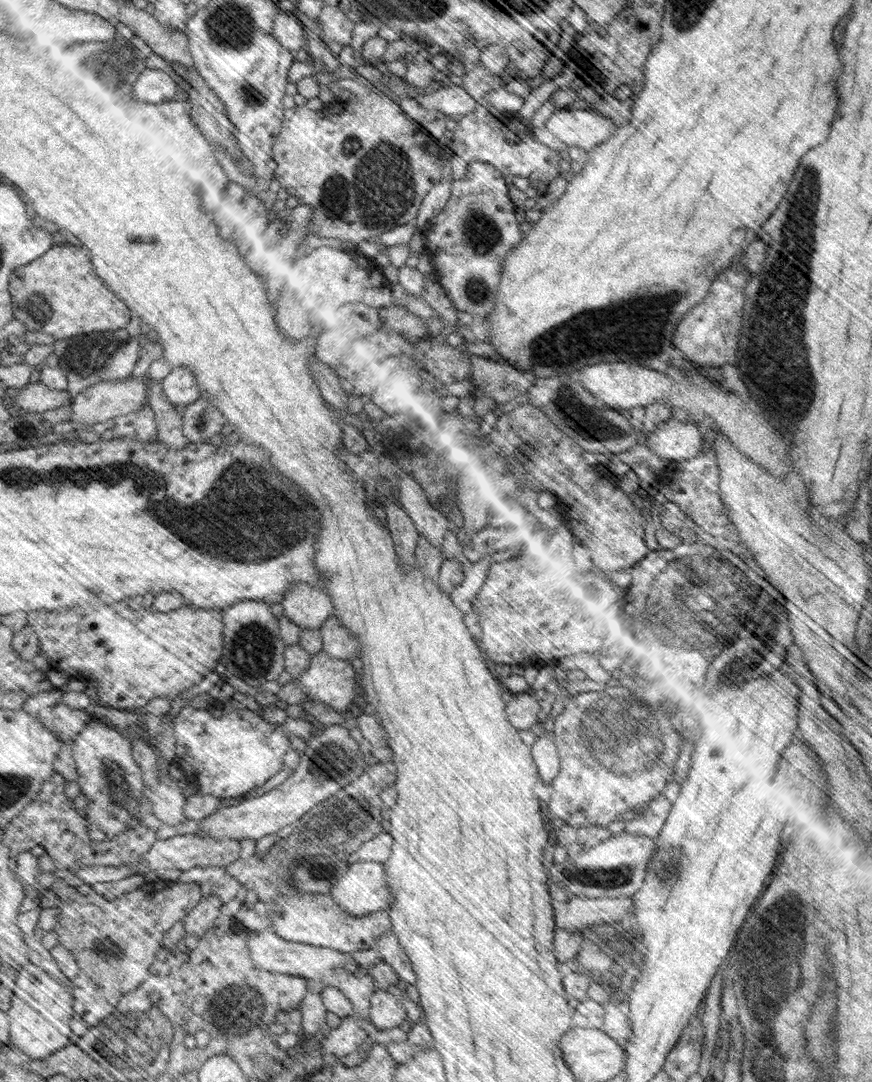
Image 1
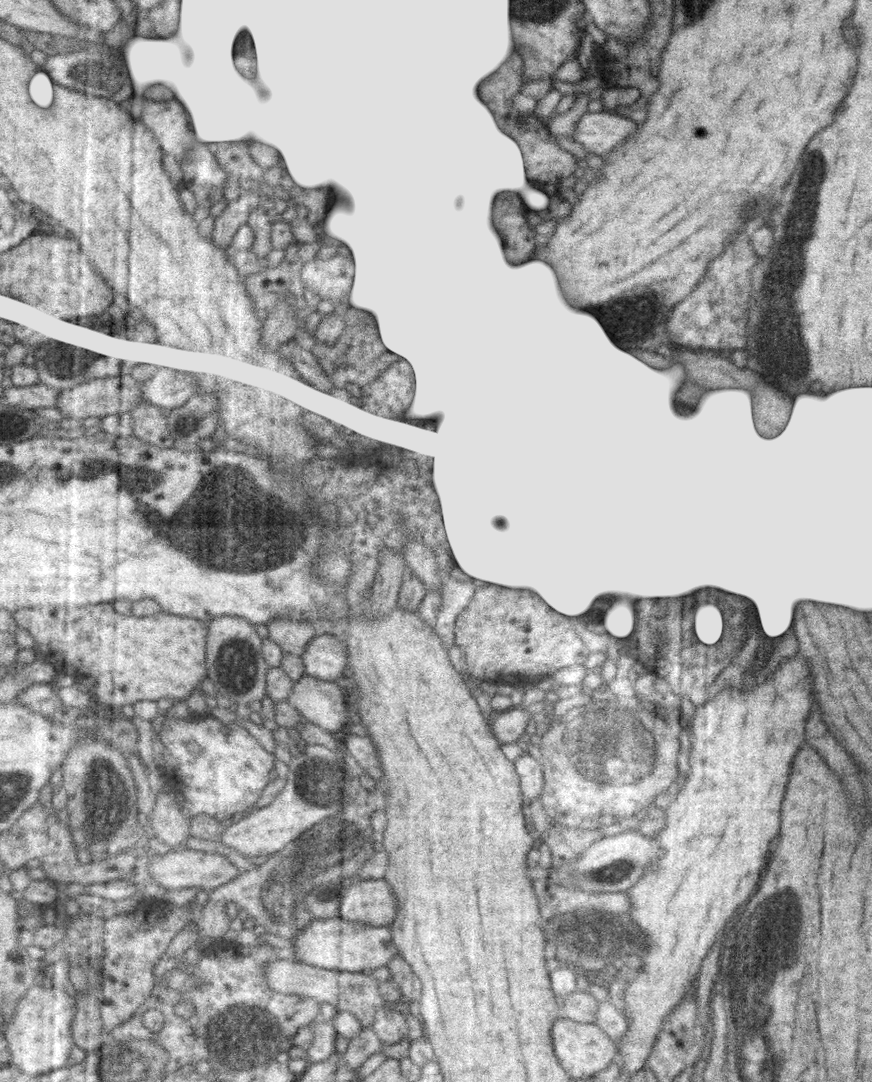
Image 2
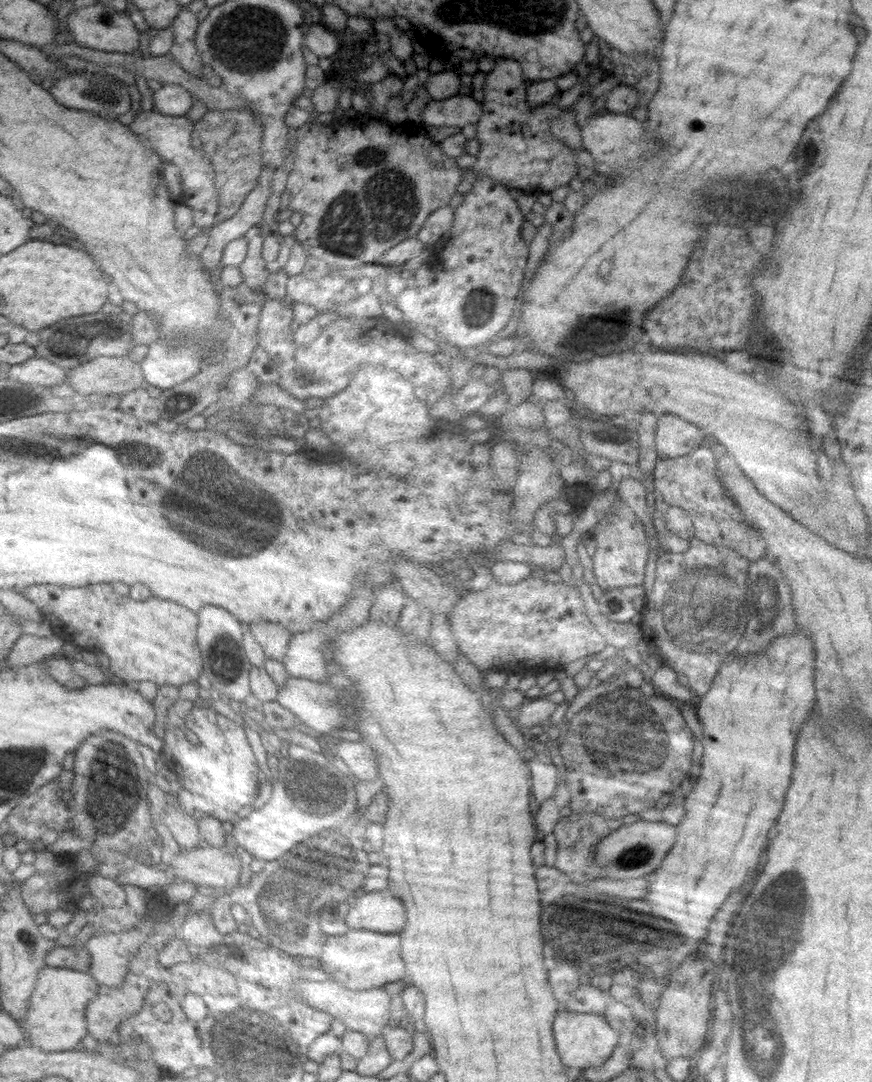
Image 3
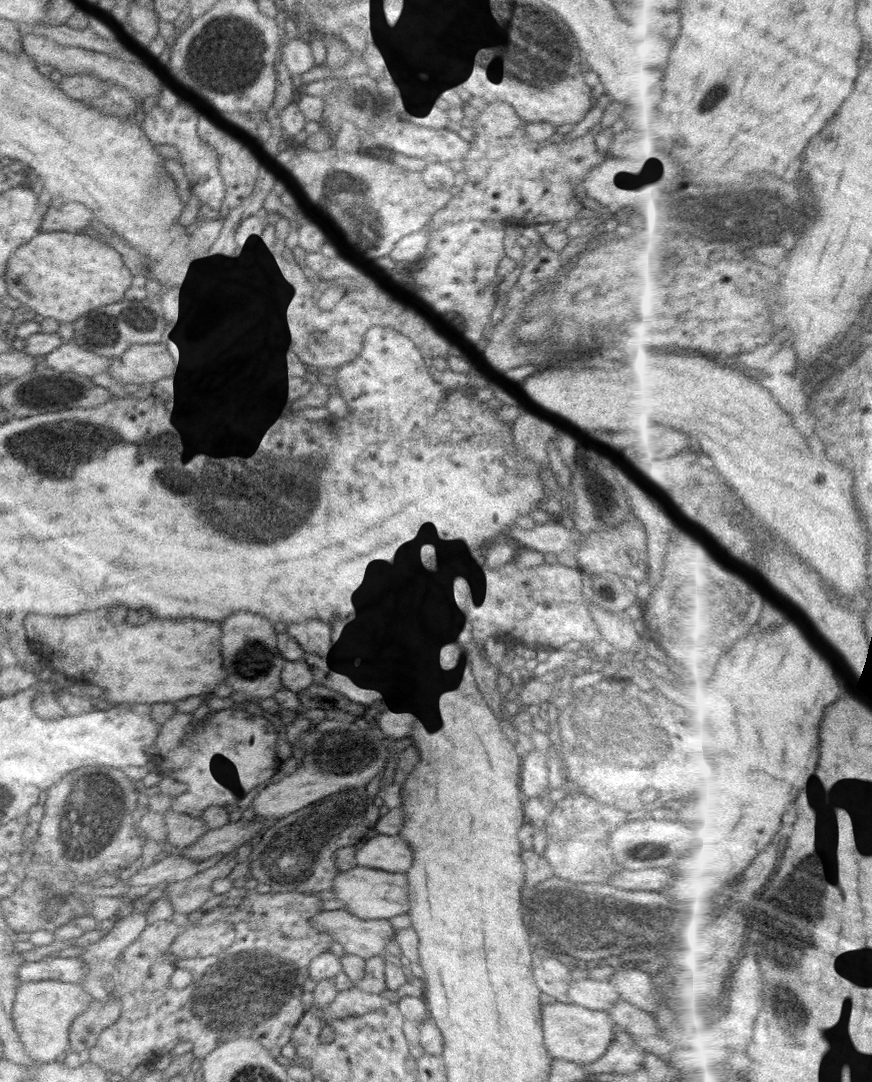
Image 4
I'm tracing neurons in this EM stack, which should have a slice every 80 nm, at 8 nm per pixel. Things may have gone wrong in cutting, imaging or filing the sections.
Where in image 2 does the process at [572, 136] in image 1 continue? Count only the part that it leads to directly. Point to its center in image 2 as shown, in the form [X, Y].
[600, 132]

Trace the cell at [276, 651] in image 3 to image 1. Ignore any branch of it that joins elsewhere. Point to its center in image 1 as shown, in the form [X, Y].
[309, 608]

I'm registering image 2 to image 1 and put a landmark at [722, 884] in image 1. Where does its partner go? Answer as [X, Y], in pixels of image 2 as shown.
[714, 888]

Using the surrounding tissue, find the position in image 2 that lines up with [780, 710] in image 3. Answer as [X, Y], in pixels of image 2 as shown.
[779, 718]

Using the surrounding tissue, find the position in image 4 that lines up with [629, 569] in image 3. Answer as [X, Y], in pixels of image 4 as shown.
[623, 556]

